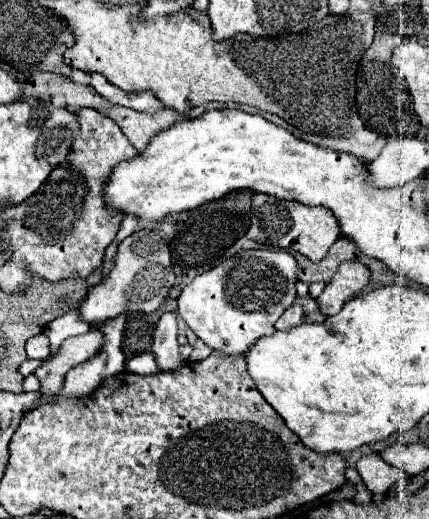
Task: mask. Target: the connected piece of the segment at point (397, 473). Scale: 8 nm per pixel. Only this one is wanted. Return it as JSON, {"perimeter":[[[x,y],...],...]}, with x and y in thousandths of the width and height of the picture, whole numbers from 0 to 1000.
{"perimeter":[[[855,875],[832,890],[832,909],[860,952],[897,952],[925,925],[939,921],[939,909],[902,890],[883,875]]]}

